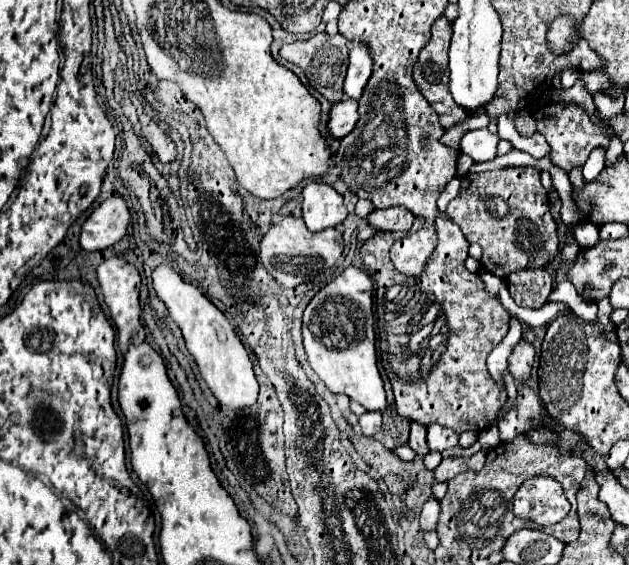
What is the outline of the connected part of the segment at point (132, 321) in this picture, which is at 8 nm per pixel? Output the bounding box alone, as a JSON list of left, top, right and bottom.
[97,258,145,354]

